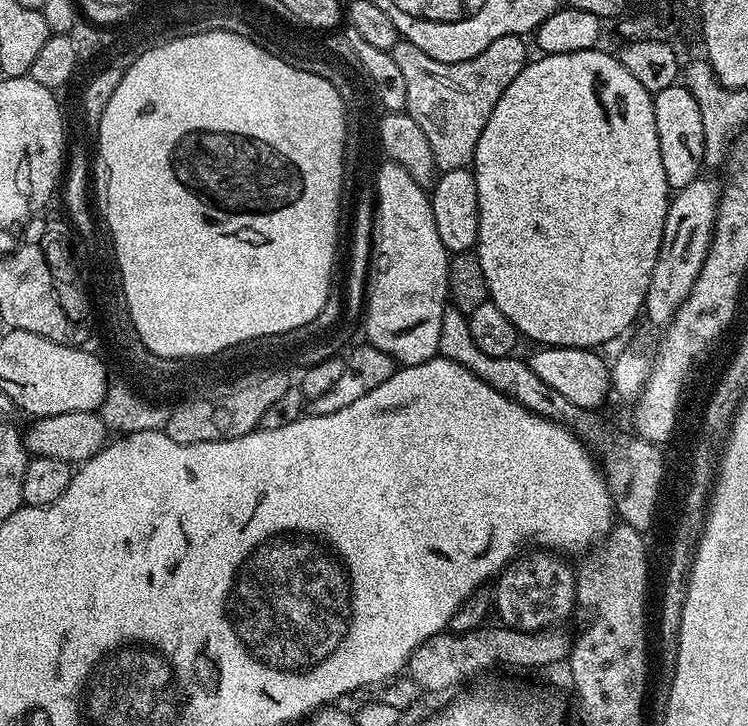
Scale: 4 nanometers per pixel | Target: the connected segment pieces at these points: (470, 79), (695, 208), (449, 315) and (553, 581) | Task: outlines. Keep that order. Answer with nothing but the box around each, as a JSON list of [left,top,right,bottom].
[[392,36,530,172],[643,178,722,330],[439,306,580,425],[494,550,578,632]]

